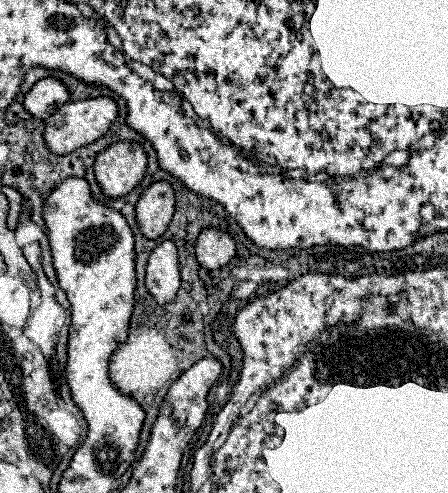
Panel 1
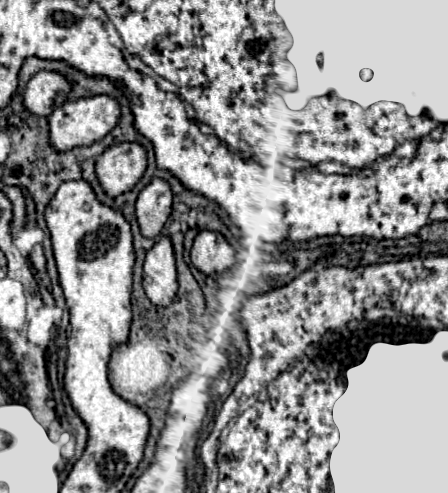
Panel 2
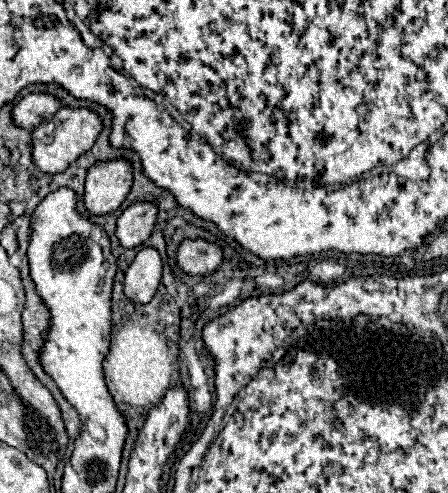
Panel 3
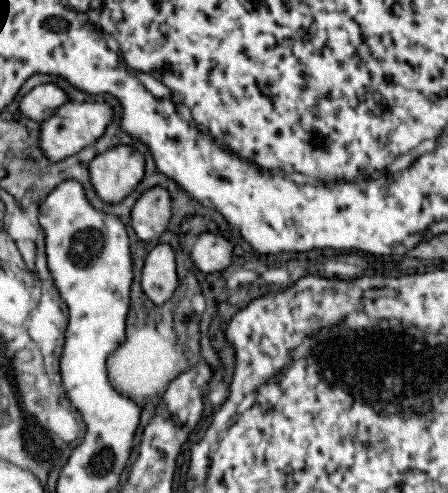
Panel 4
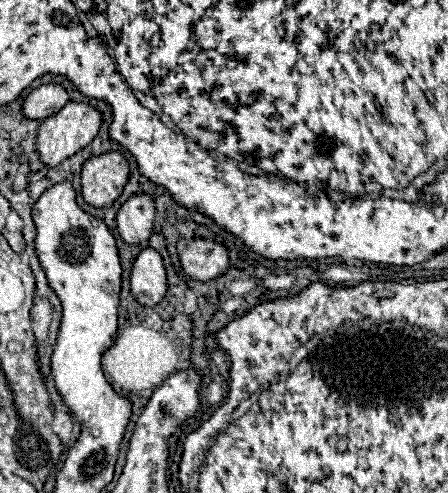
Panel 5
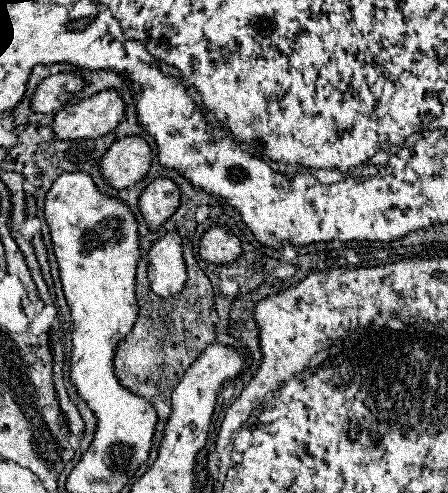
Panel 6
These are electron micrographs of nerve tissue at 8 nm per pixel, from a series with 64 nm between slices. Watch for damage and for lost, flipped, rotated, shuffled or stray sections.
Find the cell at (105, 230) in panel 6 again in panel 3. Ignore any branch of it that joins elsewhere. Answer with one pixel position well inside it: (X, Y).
(71, 258)

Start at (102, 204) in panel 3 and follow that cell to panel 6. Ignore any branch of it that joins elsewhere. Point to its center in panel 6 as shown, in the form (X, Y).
(129, 160)

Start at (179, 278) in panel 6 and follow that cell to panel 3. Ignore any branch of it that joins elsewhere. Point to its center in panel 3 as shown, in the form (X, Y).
(143, 276)

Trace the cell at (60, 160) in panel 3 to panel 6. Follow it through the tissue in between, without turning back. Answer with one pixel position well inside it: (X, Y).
(91, 118)

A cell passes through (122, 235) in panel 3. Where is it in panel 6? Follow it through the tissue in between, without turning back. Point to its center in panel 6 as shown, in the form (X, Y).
(161, 199)

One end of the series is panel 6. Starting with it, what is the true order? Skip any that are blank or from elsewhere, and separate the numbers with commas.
6, 2, 1, 4, 5, 3

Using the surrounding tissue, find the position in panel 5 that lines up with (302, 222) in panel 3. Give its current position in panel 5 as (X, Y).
(305, 227)

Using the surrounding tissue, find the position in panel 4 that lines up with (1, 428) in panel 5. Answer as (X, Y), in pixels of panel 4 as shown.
(3, 421)

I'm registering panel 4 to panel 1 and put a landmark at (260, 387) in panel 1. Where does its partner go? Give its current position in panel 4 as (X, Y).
(260, 387)

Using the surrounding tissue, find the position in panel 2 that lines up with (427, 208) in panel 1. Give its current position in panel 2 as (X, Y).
(436, 202)

